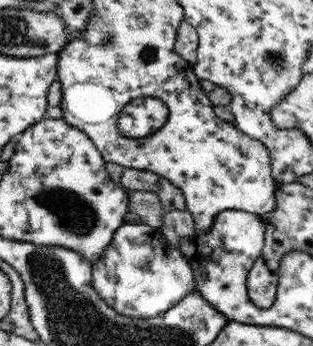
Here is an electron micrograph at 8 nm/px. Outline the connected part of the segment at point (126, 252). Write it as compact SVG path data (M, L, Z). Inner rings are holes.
M125 224L116 232L105 256L92 264L92 280L111 308L143 319L163 315L196 288L196 277L184 254L165 240L160 228L145 224Z

